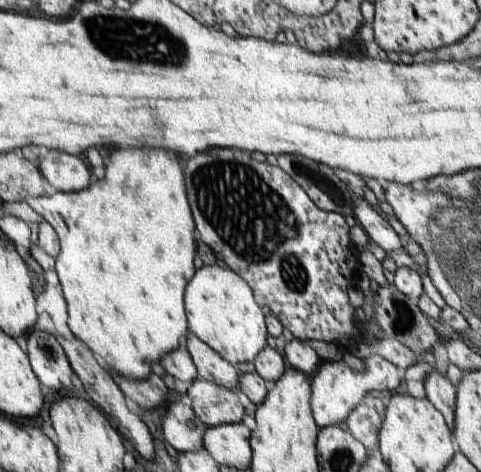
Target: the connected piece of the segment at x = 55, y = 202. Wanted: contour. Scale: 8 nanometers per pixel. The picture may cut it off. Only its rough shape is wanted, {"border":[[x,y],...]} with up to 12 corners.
{"border":[[115,150],[27,198],[68,325],[145,380],[189,332],[195,224],[175,154]]}

